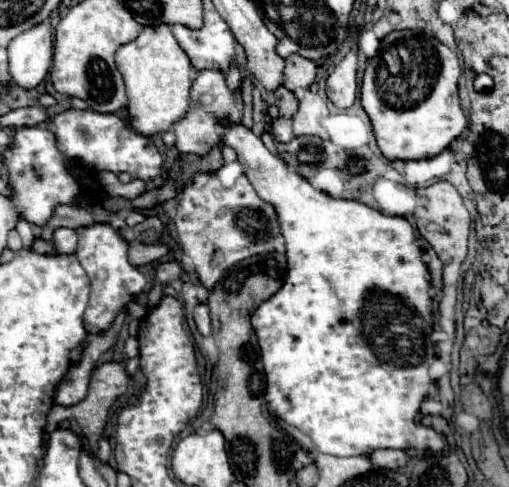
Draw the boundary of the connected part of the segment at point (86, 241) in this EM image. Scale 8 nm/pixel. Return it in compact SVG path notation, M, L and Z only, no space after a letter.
M93 225L77 229L77 235L77 259L91 279L91 297L89 307L85 311L85 329L89 333L103 333L105 329L109 329L109 325L121 309L135 317L143 317L147 309L135 301L135 295L143 291L145 277L127 261L127 241L121 239L111 225Z

